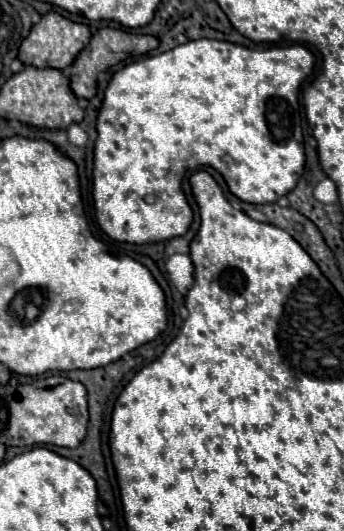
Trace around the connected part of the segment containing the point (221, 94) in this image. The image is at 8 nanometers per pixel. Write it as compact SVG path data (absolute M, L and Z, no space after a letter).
M192 40L164 54L136 60L110 78L96 120L94 208L98 226L118 242L148 244L182 236L193 212L181 189L188 170L212 166L242 202L268 204L288 194L304 172L298 88L314 68L314 54L300 44L250 50L232 42Z

